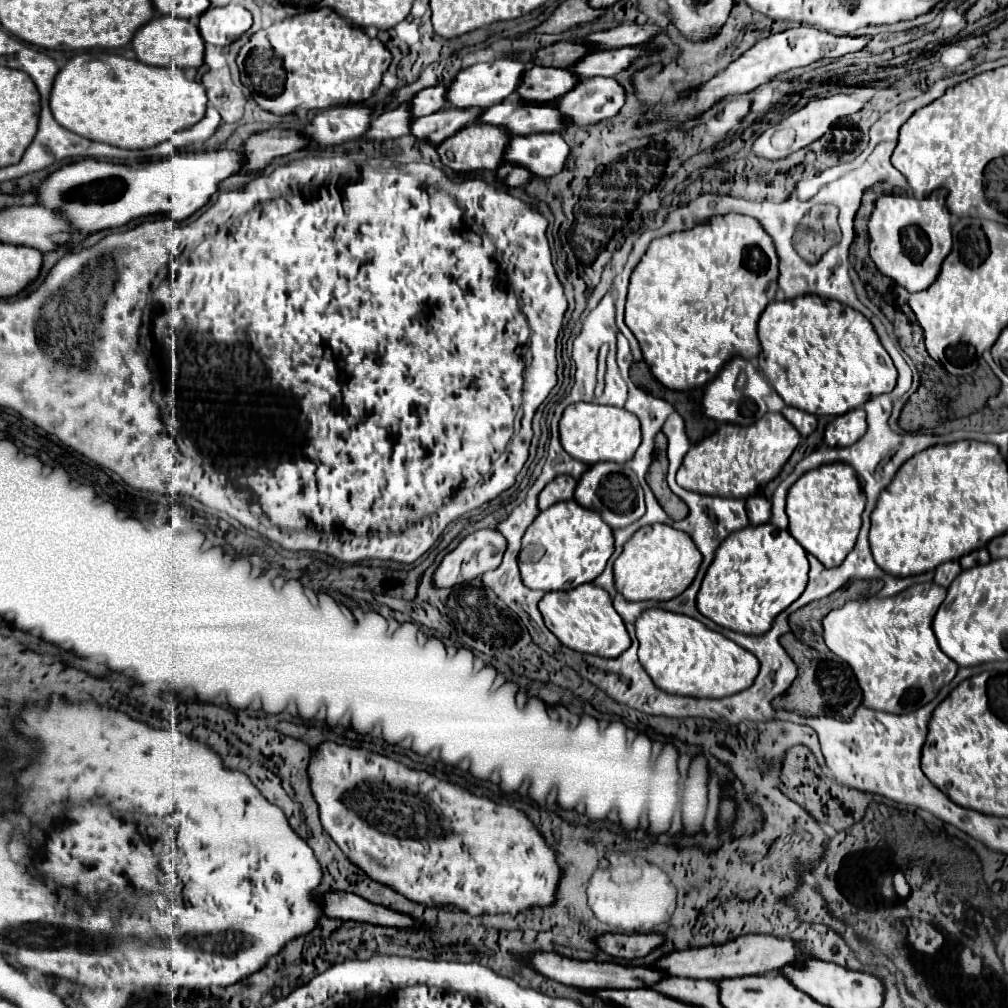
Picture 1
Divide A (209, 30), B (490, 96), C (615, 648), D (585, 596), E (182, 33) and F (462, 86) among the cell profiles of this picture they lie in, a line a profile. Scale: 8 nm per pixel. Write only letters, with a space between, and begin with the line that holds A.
A
B F
C D
E

